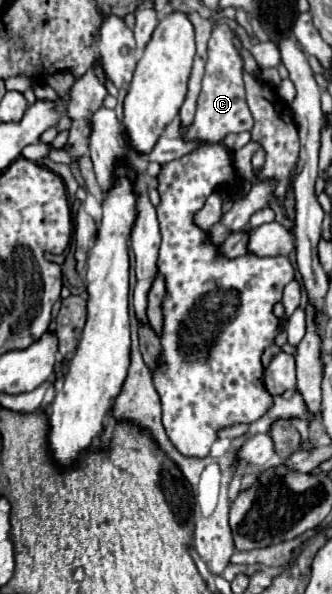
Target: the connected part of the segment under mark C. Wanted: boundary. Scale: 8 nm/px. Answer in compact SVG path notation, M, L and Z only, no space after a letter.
M219 24L211 38L209 38L209 58L207 58L207 66L205 66L205 76L203 76L203 88L201 88L201 94L197 98L197 110L195 110L195 118L193 122L187 126L187 128L179 128L179 136L183 140L197 140L197 148L169 164L163 164L161 166L161 172L159 172L159 196L161 196L161 202L157 206L157 218L159 218L159 226L161 226L161 248L159 248L159 258L157 258L157 270L165 276L165 288L167 288L167 296L163 300L163 334L161 334L161 354L159 354L159 362L157 362L157 368L151 372L153 374L153 384L161 396L161 404L163 404L163 426L171 438L171 442L175 444L175 448L185 454L185 456L195 456L195 458L203 458L209 454L213 442L217 440L217 432L221 428L227 428L227 426L233 426L233 424L239 424L239 422L255 422L259 420L261 416L265 416L269 412L269 408L273 406L273 396L265 390L265 368L261 364L261 354L263 350L273 344L275 336L279 334L279 318L273 314L273 306L277 302L281 302L281 296L283 296L283 288L285 284L289 284L295 276L295 268L291 264L289 258L283 258L283 256L277 256L277 258L261 258L261 256L253 256L253 254L245 254L245 256L239 256L239 258L227 258L227 256L221 256L219 254L219 246L211 244L211 234L201 230L195 222L193 222L193 216L195 212L199 212L205 204L205 200L215 192L215 190L225 190L225 192L237 192L241 190L241 184L243 184L243 178L237 174L235 166L233 166L233 158L231 158L231 150L227 146L223 146L223 138L227 134L237 134L237 132L245 132L245 130L251 130L253 128L253 120L251 120L251 112L247 108L247 102L245 102L245 88L243 88L243 62L241 62L241 56L239 52L235 50L233 42L231 42L231 28L227 24Z

